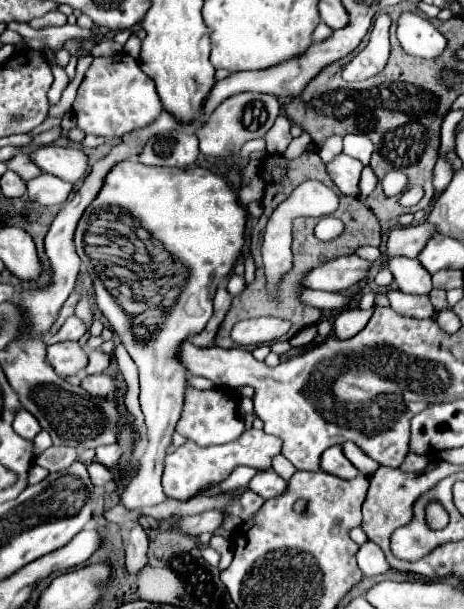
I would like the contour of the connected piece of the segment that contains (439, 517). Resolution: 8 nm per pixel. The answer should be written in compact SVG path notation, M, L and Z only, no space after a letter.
M430 501L428 505L426 505L426 521L428 527L433 530L443 529L448 525L448 513L446 513L446 509L438 503L438 501Z

